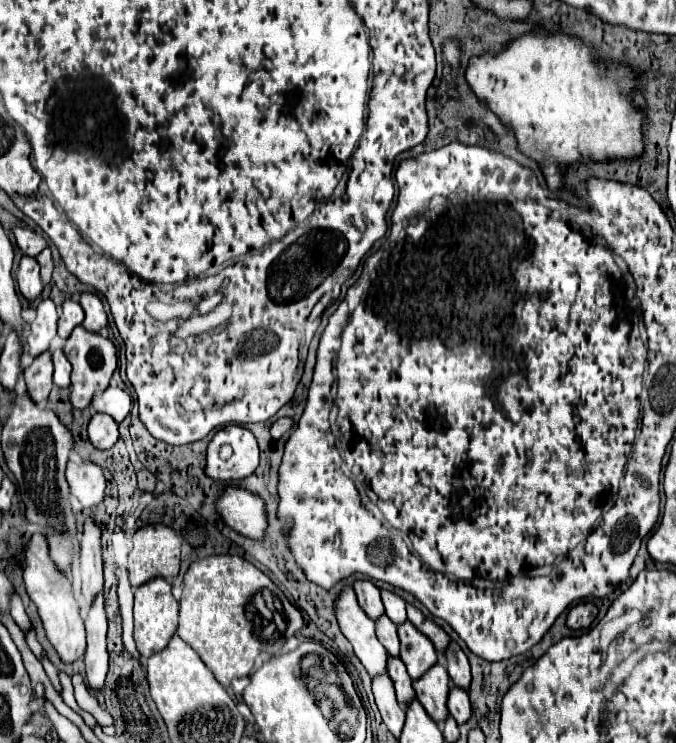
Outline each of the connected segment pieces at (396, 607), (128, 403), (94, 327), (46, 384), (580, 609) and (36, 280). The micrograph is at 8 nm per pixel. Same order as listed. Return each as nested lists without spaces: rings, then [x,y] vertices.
[[[381,590],[381,598],[383,598],[383,604],[385,604],[385,614],[389,616],[389,620],[399,626],[407,620],[407,612],[405,612],[405,600],[399,598],[397,594],[393,592],[387,592],[387,590]]]
[[[107,388],[105,392],[97,394],[91,402],[93,410],[95,412],[105,412],[109,414],[115,422],[123,422],[125,416],[129,414],[131,406],[133,406],[133,400],[127,392],[123,392],[121,388]]]
[[[81,294],[81,306],[85,310],[85,320],[83,320],[83,326],[89,330],[89,332],[101,332],[107,328],[107,314],[105,314],[105,308],[101,304],[101,300],[95,296],[95,294]]]
[[[43,352],[39,354],[25,370],[23,370],[25,382],[27,382],[27,390],[29,396],[33,398],[33,402],[43,404],[53,388],[53,364],[51,364],[51,352]]]
[[[581,602],[569,610],[565,624],[571,630],[581,630],[581,628],[589,628],[595,618],[597,618],[597,608],[591,602]]]
[[[23,256],[21,262],[19,262],[19,270],[17,270],[15,278],[17,278],[21,294],[27,300],[35,300],[37,296],[41,296],[43,284],[41,284],[41,278],[39,278],[39,264],[37,264],[35,258]]]

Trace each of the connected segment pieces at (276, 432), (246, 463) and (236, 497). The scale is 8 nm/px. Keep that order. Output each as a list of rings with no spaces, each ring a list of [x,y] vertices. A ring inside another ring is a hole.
[[[279,418],[277,422],[273,422],[273,426],[271,426],[271,436],[273,436],[273,440],[279,440],[289,428],[291,428],[291,418]]]
[[[243,426],[221,428],[207,446],[205,474],[215,482],[235,482],[251,476],[259,466],[255,436]]]
[[[227,486],[217,502],[217,510],[225,524],[235,532],[253,540],[261,540],[265,534],[267,514],[263,502],[255,494],[237,486]]]

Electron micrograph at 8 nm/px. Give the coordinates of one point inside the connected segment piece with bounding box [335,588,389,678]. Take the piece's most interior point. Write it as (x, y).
(359, 629)

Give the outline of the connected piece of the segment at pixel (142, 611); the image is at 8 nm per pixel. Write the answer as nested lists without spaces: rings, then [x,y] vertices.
[[[149,580],[147,584],[139,586],[135,592],[135,608],[133,608],[133,616],[135,616],[135,642],[137,648],[143,656],[143,660],[147,660],[151,654],[161,652],[171,636],[177,630],[177,614],[179,614],[179,606],[177,600],[171,594],[171,584],[167,580]]]

